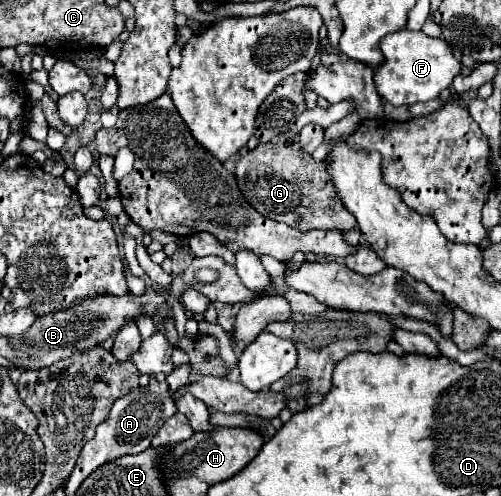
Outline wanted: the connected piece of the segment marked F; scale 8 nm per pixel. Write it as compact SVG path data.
M401 29L381 41L381 51L385 61L375 69L377 93L391 105L413 105L417 101L429 101L439 97L447 89L453 77L461 71L461 63L453 57L451 47L443 39L427 37L423 31Z

